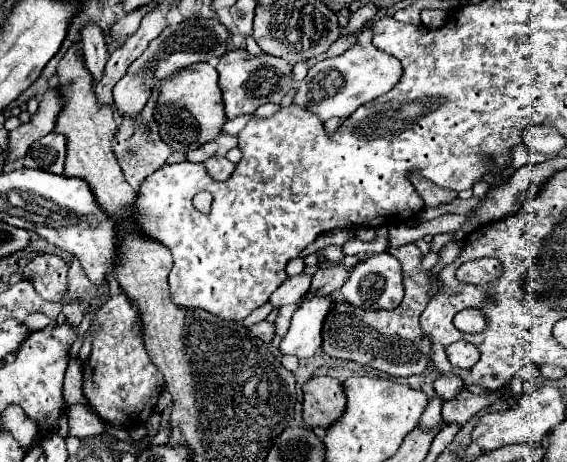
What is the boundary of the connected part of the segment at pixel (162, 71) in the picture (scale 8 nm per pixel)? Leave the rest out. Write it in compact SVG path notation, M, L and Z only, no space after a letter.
M193 17L179 25L165 27L161 35L153 39L149 47L143 51L143 55L129 67L129 73L115 85L113 99L119 115L137 115L145 107L151 87L155 85L157 79L173 75L175 71L189 67L191 63L209 61L213 57L221 57L223 53L227 53L227 39L229 39L229 31L219 19Z

